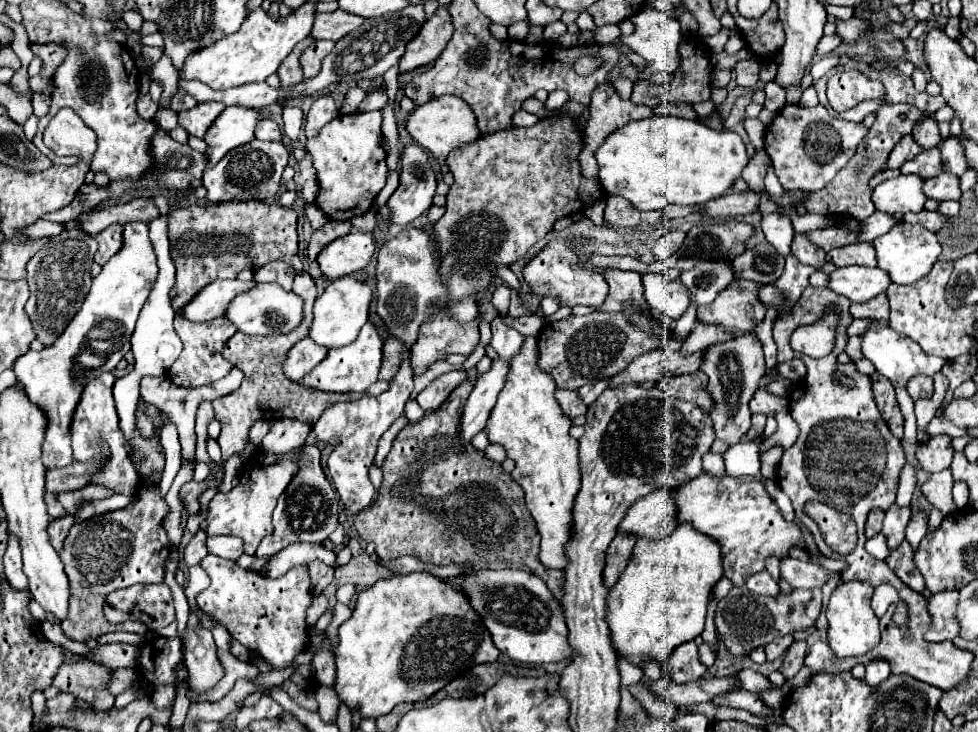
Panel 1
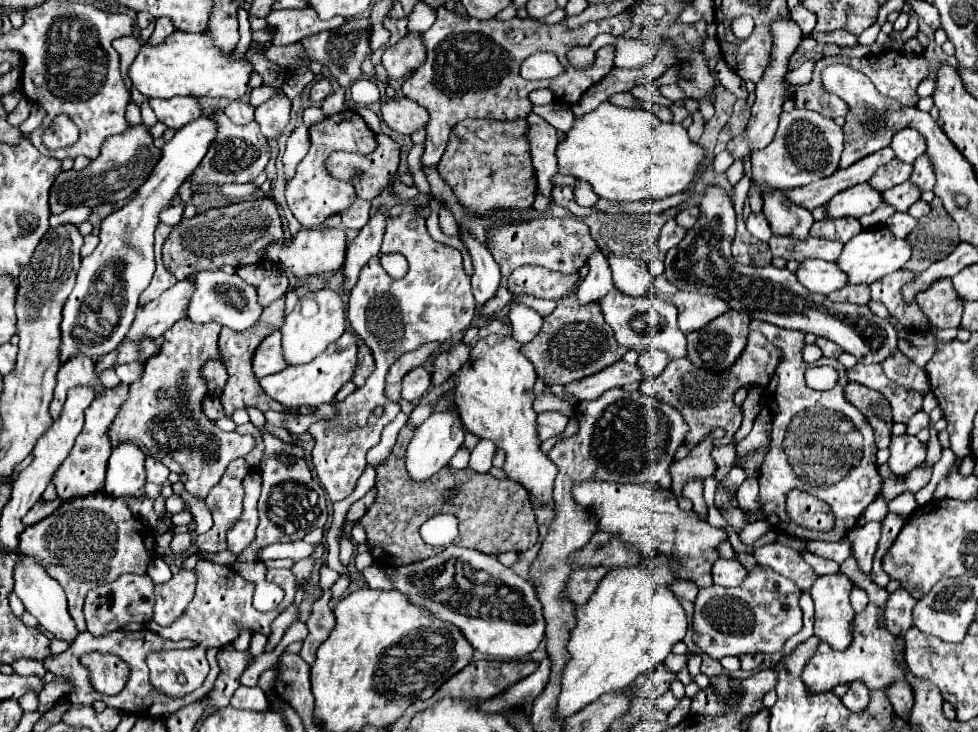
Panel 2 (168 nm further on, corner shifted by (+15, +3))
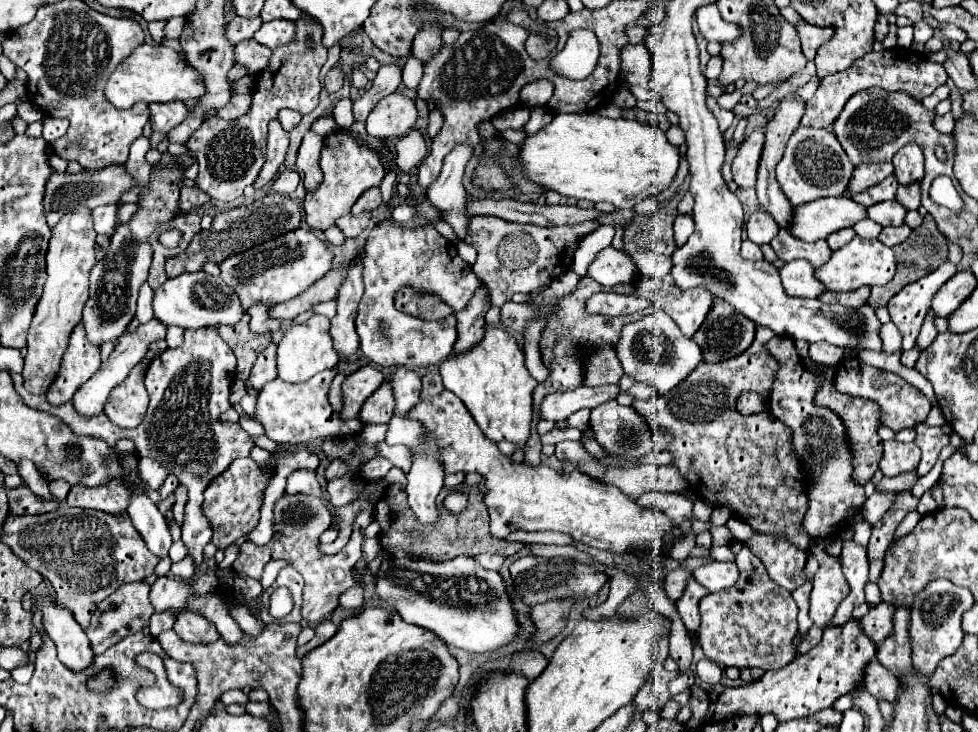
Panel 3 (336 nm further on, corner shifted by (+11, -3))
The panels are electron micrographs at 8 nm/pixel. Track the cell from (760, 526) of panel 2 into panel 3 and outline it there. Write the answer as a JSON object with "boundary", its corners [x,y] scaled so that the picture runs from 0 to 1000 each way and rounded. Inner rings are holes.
{"boundary":[[[760,740],[760,749],[754,757],[754,773],[756,773],[756,792],[752,801],[723,811],[715,822],[715,836],[717,836],[717,855],[713,861],[713,877],[719,885],[721,896],[735,910],[754,910],[754,913],[778,913],[778,915],[794,915],[805,910],[813,899],[813,885],[811,885],[811,872],[815,866],[815,825],[809,814],[809,809],[803,809],[803,803],[794,803],[790,792],[786,792],[786,784],[782,781],[782,773],[770,754],[766,754],[766,746]]]}

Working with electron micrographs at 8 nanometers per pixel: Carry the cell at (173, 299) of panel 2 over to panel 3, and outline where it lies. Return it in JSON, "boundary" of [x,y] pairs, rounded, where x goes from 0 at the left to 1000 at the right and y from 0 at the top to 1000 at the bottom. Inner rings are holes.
{"boundary":[[[158,434],[156,437],[152,437],[150,443],[142,443],[136,454],[132,454],[132,456],[126,456],[124,462],[122,462],[122,470],[118,473],[118,478],[113,481],[113,486],[103,497],[103,503],[75,538],[75,557],[79,560],[79,566],[83,566],[83,568],[99,568],[99,563],[105,563],[105,555],[107,555],[107,546],[109,546],[109,541],[111,541],[111,536],[120,527],[120,525],[124,525],[126,519],[128,519],[128,514],[138,503],[138,497],[142,497],[146,489],[148,489],[148,484],[150,484],[150,478],[152,478],[152,473],[156,470],[156,467],[161,467],[161,464],[169,464],[169,456],[171,456],[171,448],[169,448],[169,443],[163,443]]]}

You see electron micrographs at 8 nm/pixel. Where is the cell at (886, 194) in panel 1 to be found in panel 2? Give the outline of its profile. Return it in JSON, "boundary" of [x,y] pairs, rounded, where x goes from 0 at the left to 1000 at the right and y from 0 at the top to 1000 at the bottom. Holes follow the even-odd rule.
{"boundary":[[[878,251],[872,257],[866,257],[854,270],[850,270],[844,279],[844,298],[880,298],[884,292],[891,292],[895,284],[901,281],[901,265],[895,260],[889,260],[889,251]]]}

